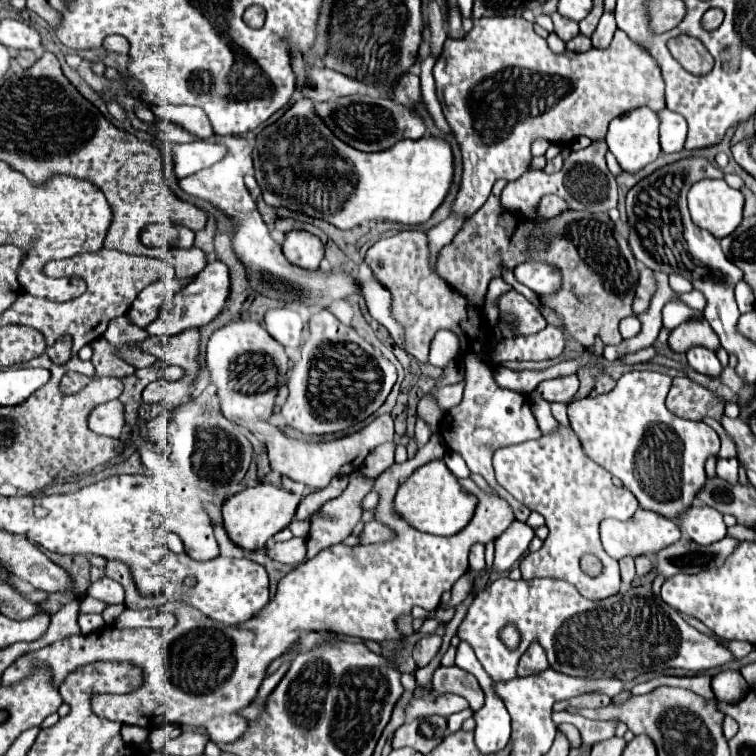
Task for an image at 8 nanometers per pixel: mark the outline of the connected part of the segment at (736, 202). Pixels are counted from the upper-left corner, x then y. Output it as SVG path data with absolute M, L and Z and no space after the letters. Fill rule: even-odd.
M704 179L692 185L690 193L688 193L688 207L690 207L690 215L692 221L710 231L716 239L722 239L726 235L730 235L740 223L742 223L742 211L744 211L744 195L738 189L732 189L726 185L726 181L722 179Z

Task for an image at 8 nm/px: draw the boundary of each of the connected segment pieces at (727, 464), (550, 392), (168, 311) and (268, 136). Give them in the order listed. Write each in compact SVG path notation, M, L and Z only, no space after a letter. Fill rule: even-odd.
M718 459L716 463L716 473L722 479L728 481L738 481L738 459Z
M566 375L566 377L556 377L550 381L542 381L532 395L542 397L544 401L560 401L560 403L572 403L578 393L578 377L576 375Z
M220 261L208 263L196 275L196 279L182 289L180 295L182 295L182 301L164 303L160 317L146 327L148 335L178 335L190 327L202 327L202 325L210 323L218 313L222 313L222 309L226 307L228 297L230 297L230 271L228 271L228 267Z
M298 99L276 123L264 127L256 135L254 145L256 181L262 189L264 201L274 207L288 207L310 217L324 219L338 229L352 229L364 221L388 219L402 225L420 225L442 205L454 179L452 147L442 137L426 135L422 139L402 139L394 147L378 153L362 153L342 143L314 111L312 99Z

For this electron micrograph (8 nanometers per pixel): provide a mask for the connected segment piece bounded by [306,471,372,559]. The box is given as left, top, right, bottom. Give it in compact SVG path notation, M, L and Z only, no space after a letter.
M360 471L350 473L350 483L348 483L346 491L344 491L340 497L324 503L322 509L318 511L318 515L312 519L312 523L310 523L310 533L308 533L308 539L306 539L306 547L308 547L306 559L314 557L316 553L320 553L322 549L326 549L326 547L330 547L330 545L342 543L346 537L352 535L354 527L362 521L362 511L364 511L364 509L362 509L362 501L364 501L364 497L368 495L370 489L372 489L372 485L370 485L368 481L364 481L364 475L362 475Z

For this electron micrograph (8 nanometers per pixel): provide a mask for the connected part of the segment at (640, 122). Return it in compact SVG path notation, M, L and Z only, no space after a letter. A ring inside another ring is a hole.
M638 107L626 115L620 115L610 121L608 135L606 135L608 149L618 159L620 167L628 173L636 173L648 163L652 163L660 155L660 143L658 143L658 115L650 107Z

